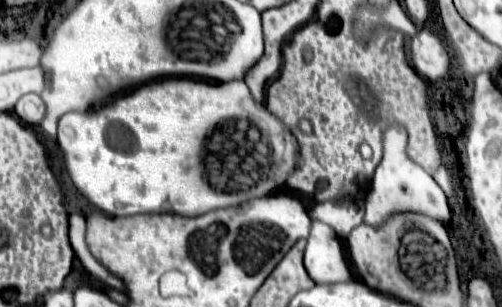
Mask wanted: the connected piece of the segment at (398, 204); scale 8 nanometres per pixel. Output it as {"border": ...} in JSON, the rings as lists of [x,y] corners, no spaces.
{"border":[[[395,124],[394,129],[389,132],[388,129],[386,130],[383,143],[386,144],[384,158],[382,158],[380,166],[376,168],[376,174],[372,180],[372,190],[366,196],[364,222],[370,226],[382,226],[386,222],[386,218],[392,214],[422,212],[424,216],[430,216],[430,218],[442,222],[446,228],[450,228],[452,210],[448,206],[446,194],[424,168],[420,168],[406,156],[404,146],[407,146],[407,141],[408,135],[403,127]]]}

